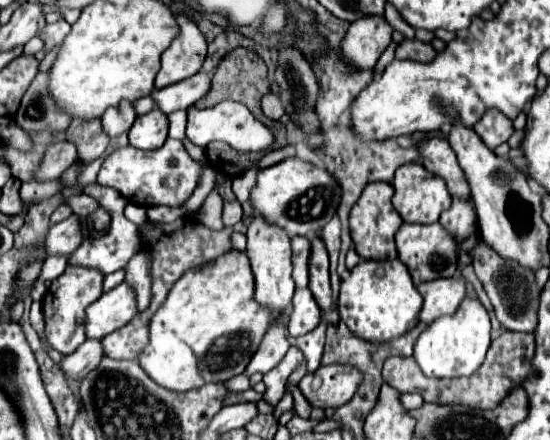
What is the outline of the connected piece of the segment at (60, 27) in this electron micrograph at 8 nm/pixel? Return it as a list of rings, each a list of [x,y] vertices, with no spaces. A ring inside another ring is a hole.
[[[64,19],[62,21],[56,21],[52,25],[46,25],[40,31],[40,35],[44,39],[44,49],[50,51],[54,45],[60,45],[68,33],[70,33],[70,23],[66,23]]]

